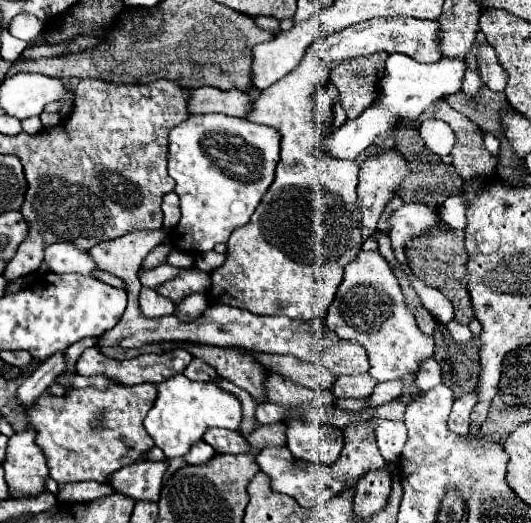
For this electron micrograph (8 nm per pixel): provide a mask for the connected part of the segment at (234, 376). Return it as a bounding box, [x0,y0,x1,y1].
[170,342,268,404]

